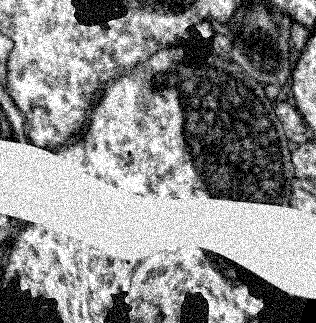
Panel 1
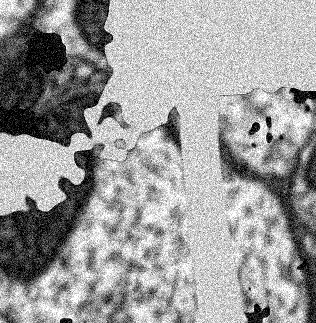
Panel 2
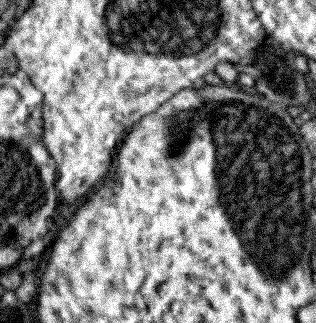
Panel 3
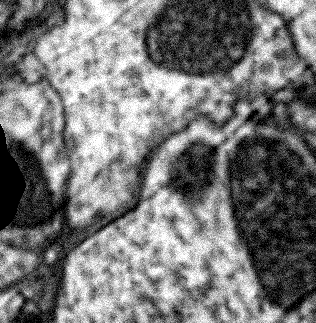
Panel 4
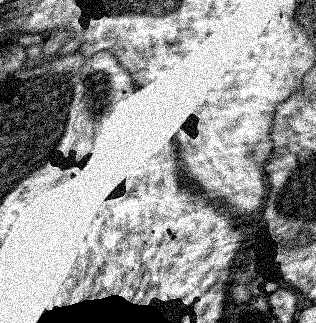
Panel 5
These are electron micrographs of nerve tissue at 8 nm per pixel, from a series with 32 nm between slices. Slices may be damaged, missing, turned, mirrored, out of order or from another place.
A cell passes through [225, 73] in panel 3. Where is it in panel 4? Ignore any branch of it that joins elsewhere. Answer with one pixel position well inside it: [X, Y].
[262, 106]

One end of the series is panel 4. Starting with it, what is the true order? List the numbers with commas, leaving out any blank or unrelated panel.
4, 5, 3, 1, 2

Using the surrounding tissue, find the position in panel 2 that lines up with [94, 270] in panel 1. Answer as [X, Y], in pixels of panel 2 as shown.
[174, 242]

